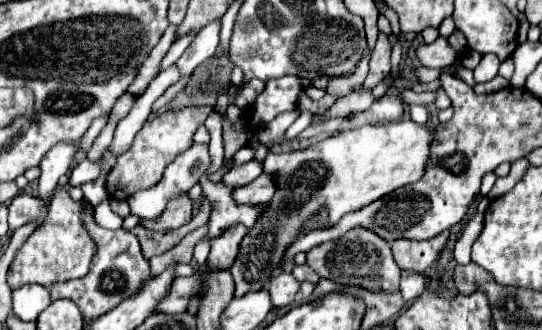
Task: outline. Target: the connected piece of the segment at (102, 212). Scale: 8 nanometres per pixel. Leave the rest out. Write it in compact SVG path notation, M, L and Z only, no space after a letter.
M102 202L100 206L96 206L94 210L94 220L102 226L102 228L108 228L108 230L120 230L122 228L122 218L118 214L114 214L110 208L108 208L108 202Z

